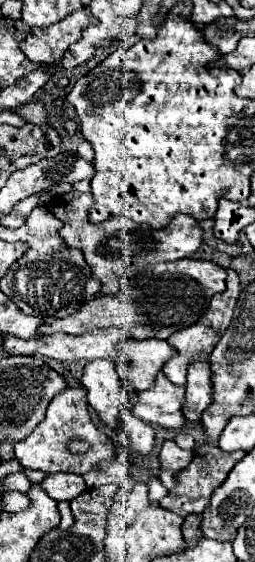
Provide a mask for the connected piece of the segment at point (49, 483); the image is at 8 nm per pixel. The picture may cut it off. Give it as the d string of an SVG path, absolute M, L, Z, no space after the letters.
M47 474L39 486L43 486L43 490L47 494L53 496L53 500L61 502L61 500L73 500L75 496L79 496L81 492L85 492L85 482L81 476L73 476L73 474Z

